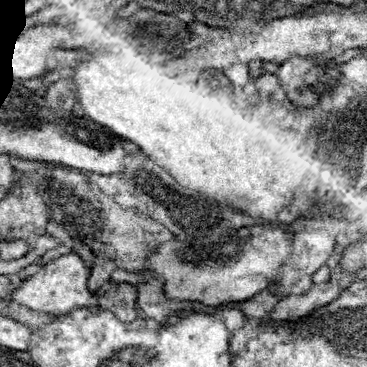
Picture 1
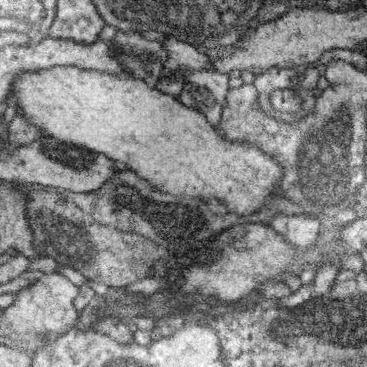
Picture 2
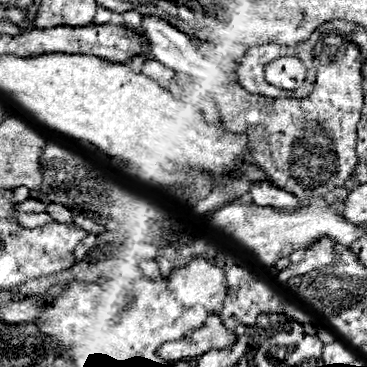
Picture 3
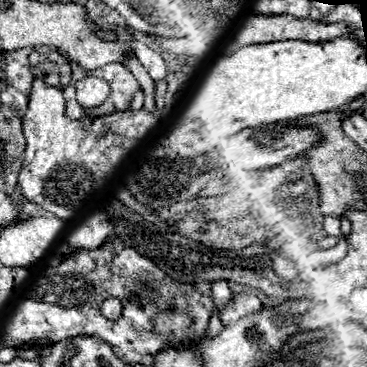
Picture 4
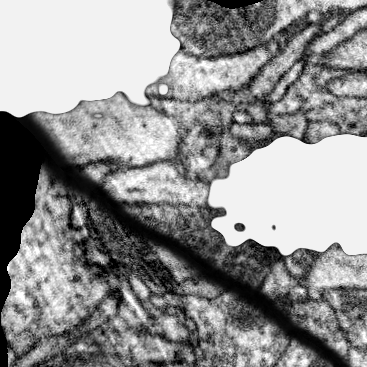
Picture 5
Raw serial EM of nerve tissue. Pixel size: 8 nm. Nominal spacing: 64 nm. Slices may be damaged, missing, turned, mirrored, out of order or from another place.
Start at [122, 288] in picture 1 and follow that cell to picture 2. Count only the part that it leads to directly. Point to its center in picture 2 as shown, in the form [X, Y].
[122, 334]

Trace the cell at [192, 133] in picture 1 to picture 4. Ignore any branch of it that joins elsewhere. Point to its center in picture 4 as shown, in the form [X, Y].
[269, 83]

